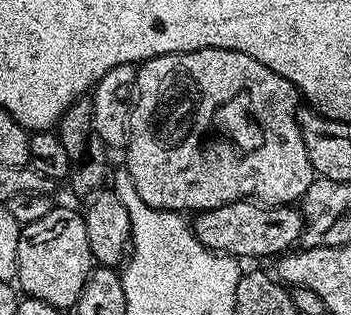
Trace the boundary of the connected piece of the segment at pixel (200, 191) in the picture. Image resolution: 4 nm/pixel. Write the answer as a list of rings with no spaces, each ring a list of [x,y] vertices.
[[[207,48],[206,50],[186,50],[183,54],[160,54],[154,58],[147,58],[137,66],[137,101],[134,102],[131,112],[129,141],[123,147],[124,169],[131,172],[135,192],[139,192],[139,196],[143,196],[143,204],[151,204],[151,208],[160,210],[196,212],[219,208],[223,204],[242,200],[256,200],[271,206],[296,203],[307,192],[307,188],[315,177],[311,168],[311,160],[307,160],[307,148],[303,148],[303,136],[299,132],[297,123],[298,109],[299,95],[291,84],[291,80],[279,76],[279,72],[271,72],[271,68],[267,68],[267,64],[238,50]]]

